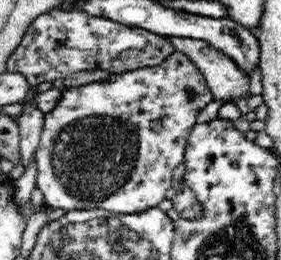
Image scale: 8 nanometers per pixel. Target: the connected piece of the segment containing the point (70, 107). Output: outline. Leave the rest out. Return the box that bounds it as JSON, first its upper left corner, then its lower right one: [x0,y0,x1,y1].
[33,51,214,214]

